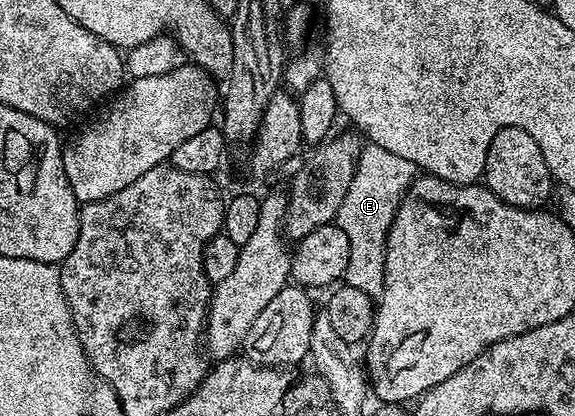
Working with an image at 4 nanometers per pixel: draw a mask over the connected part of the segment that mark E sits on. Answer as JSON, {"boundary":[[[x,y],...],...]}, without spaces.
{"boundary":[[[364,143],[353,174],[353,182],[349,182],[345,202],[341,202],[341,210],[334,219],[334,223],[345,230],[349,237],[349,266],[345,266],[342,283],[353,286],[353,290],[365,290],[372,298],[382,296],[387,235],[399,203],[403,201],[407,188],[415,179],[417,169],[413,162],[392,154],[385,150],[385,146]]]}

